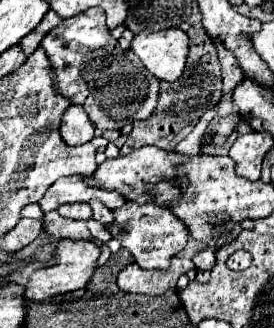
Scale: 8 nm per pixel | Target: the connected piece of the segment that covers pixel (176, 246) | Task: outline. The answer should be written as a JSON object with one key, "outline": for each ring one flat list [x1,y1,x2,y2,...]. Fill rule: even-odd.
{"outline":[[162,183,160,187,156,187,156,201,150,201,146,205,126,201,120,209,114,211,114,223,108,229,112,237,118,239,122,247,126,247,134,255,136,263,142,269,168,269,170,259,186,247,188,229,180,219,168,213,168,207,162,207,164,201,176,199,178,193,180,191,176,191,176,187,168,187,168,183]]}

